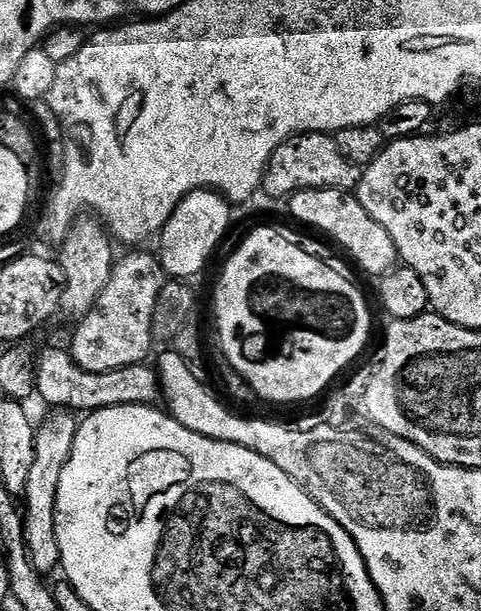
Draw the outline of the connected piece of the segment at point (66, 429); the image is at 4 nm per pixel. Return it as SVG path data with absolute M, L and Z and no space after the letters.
M55 410L50 414L52 416L35 429L35 461L21 497L25 546L33 566L40 574L48 574L60 567L55 525L57 486L61 486L61 474L65 470L65 462L69 462L69 454L73 454L73 442L80 426L76 413L70 410Z

